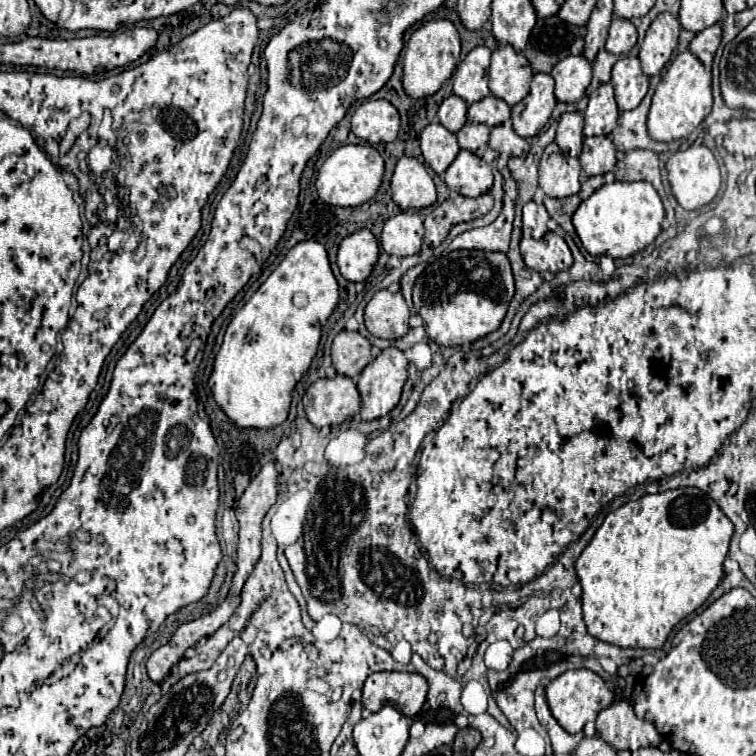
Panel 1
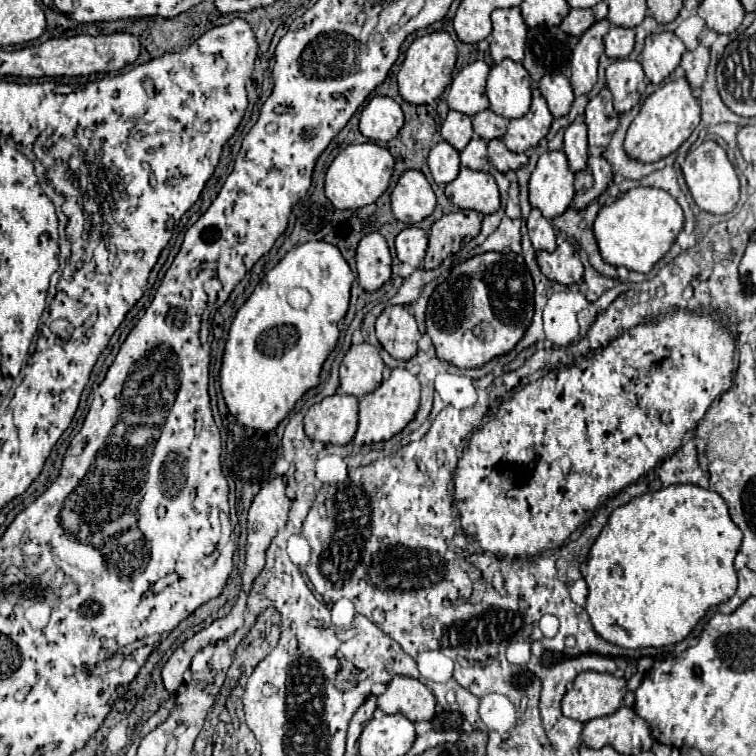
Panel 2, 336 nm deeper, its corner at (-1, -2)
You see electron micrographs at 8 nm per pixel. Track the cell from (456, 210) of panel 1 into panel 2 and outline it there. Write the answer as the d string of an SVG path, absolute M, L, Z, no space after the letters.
M458 209L452 215L444 215L442 219L438 219L430 229L430 245L424 257L424 269L436 269L446 257L460 251L470 239L474 239L480 233L480 225L482 225L482 215L476 211Z

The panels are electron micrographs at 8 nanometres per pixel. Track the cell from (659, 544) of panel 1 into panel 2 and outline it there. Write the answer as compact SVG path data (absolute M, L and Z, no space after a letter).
M670 485L666 489L658 489L652 493L644 493L636 499L632 499L630 503L618 507L612 511L606 527L602 529L602 533L598 535L598 539L594 541L588 559L582 563L582 575L588 583L588 601L586 601L586 611L590 615L590 621L594 625L594 631L618 645L618 647L626 647L626 649L642 649L642 647L666 647L666 645L674 645L678 641L682 641L696 625L698 621L706 615L706 611L714 605L720 605L724 601L728 601L734 591L738 589L738 579L736 579L736 569L734 569L734 557L740 549L742 543L742 531L734 525L734 521L730 519L728 513L728 505L726 501L712 489L704 489L698 485Z

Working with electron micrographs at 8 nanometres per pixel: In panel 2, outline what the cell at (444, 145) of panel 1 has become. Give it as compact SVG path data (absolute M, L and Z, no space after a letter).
M440 141L436 147L432 147L428 155L428 167L436 185L440 187L448 185L458 177L458 171L460 171L458 151L450 143Z

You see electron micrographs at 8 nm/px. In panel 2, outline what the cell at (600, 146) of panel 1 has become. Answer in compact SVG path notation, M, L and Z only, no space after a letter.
M590 157L588 167L576 173L574 207L586 209L612 183L612 167L604 157Z

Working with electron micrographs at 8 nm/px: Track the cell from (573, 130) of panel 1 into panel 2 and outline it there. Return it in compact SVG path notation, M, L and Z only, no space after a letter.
M574 121L564 133L564 153L568 157L568 167L572 173L578 173L586 167L588 161L588 141L586 125Z

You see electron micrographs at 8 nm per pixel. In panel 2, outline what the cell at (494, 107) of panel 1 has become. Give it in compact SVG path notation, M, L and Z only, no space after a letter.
M486 109L486 111L480 111L478 115L472 117L472 125L474 125L474 133L478 137L482 137L484 141L492 141L492 139L498 139L506 133L508 121L500 115L496 115L494 111Z

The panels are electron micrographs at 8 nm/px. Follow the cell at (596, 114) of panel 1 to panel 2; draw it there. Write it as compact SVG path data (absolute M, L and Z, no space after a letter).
M604 87L596 97L590 99L584 115L588 125L588 143L604 149L618 127L618 113L612 107L612 93Z

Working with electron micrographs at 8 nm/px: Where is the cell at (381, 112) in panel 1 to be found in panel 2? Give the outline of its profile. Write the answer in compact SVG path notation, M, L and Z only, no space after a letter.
M374 97L360 117L360 133L372 141L390 141L404 125L400 105L390 97Z

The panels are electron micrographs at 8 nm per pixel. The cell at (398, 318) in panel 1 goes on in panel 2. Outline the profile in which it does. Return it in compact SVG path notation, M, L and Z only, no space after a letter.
M386 307L376 319L376 337L382 347L400 361L408 361L418 353L420 331L408 307Z

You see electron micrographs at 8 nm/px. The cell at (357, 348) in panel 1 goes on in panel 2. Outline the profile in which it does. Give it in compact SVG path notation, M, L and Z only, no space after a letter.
M352 345L340 365L340 391L354 397L368 395L380 385L382 373L384 361L376 347Z

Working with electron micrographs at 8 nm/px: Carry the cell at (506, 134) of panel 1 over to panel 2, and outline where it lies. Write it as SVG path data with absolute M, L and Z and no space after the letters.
M492 139L488 143L488 157L490 157L490 163L500 171L500 173L506 173L506 171L516 171L520 167L524 167L528 163L528 157L526 153L514 153L510 151L502 139Z

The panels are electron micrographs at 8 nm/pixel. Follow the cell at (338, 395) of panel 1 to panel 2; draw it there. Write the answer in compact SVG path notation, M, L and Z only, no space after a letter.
M336 393L312 405L304 417L304 431L312 441L324 445L346 445L358 427L358 399Z

